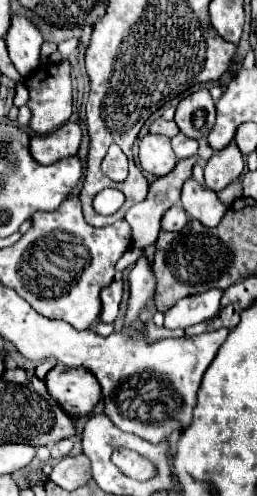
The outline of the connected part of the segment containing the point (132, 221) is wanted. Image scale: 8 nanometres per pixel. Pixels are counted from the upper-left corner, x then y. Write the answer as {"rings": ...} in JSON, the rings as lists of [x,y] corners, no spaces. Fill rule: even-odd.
{"rings":[[[199,157],[179,161],[171,175],[155,179],[149,187],[149,195],[127,211],[125,219],[133,229],[133,247],[145,249],[157,241],[161,231],[161,217],[179,201],[181,187],[187,179],[191,179],[197,161]]]}

